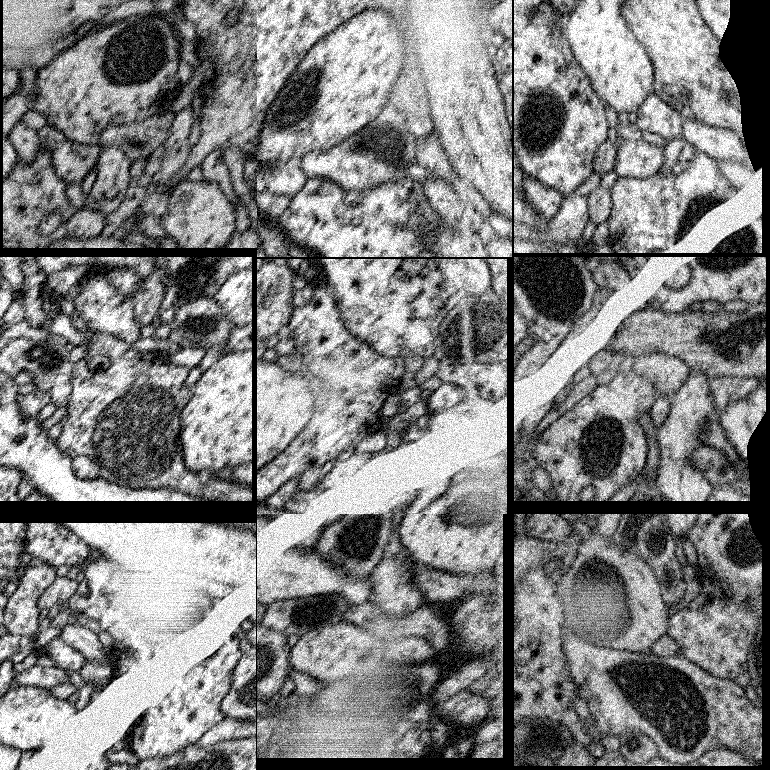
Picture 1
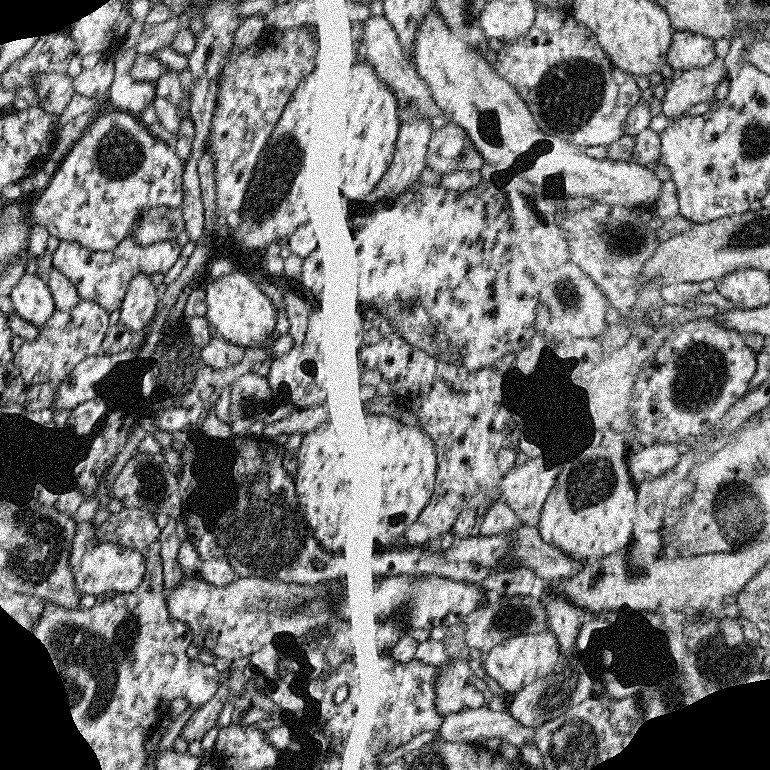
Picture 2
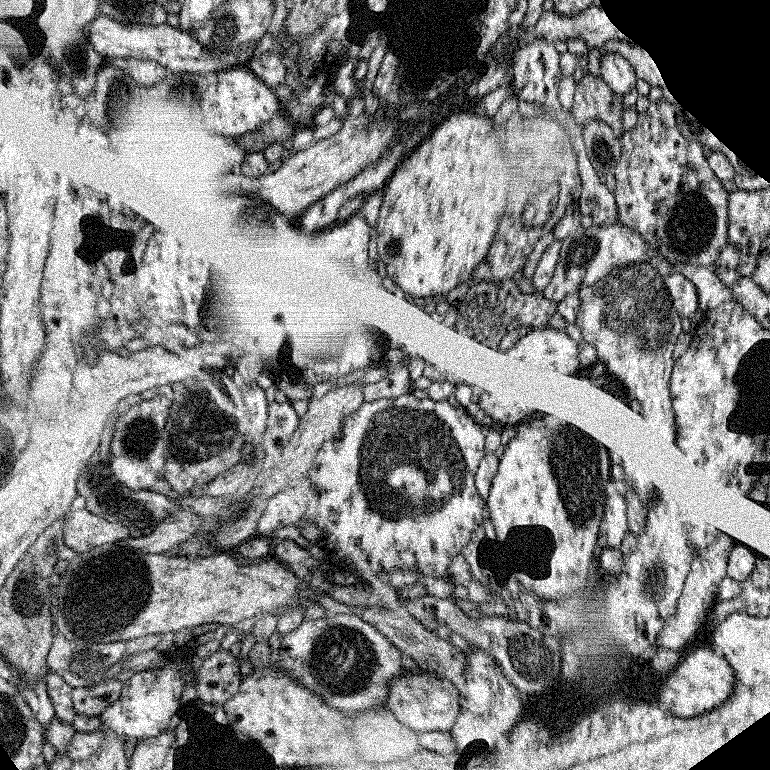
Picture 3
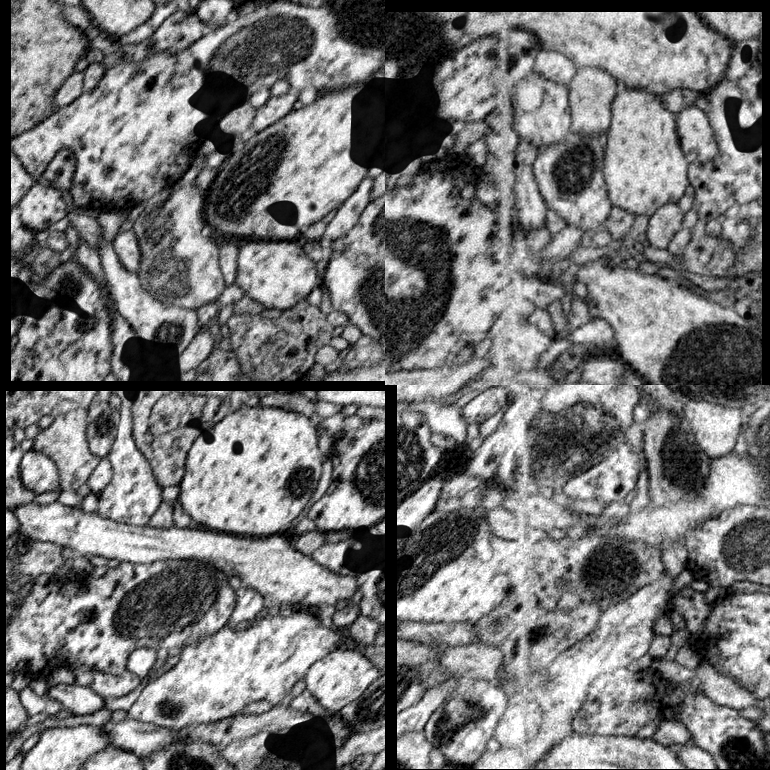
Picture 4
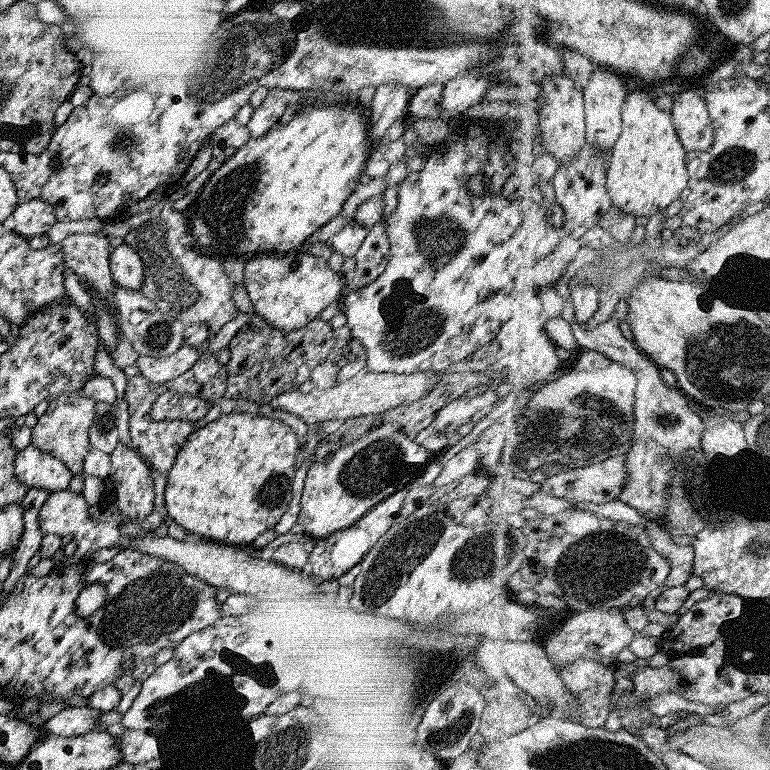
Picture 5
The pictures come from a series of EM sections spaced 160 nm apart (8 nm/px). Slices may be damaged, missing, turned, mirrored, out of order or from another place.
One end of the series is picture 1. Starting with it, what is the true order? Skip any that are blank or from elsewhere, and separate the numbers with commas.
1, 2, 3, 4, 5

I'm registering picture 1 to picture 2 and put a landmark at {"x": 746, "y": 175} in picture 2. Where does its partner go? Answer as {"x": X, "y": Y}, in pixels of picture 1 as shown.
{"x": 702, "y": 278}

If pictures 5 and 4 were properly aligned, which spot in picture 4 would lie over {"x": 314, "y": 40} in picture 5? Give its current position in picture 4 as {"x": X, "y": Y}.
{"x": 329, "y": 41}

